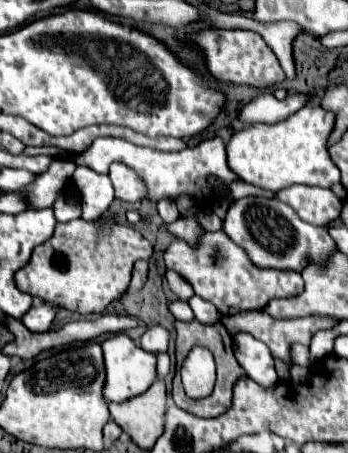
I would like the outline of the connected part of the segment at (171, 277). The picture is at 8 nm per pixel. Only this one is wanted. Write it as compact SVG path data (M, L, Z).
M167 271L167 281L169 281L169 289L183 301L191 299L195 293L193 293L193 287L187 279L183 279L179 273L175 271Z

